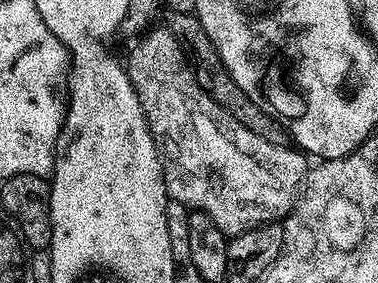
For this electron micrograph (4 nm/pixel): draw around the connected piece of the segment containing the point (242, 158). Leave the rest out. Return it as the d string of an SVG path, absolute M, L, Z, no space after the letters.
M148 29L136 41L140 42L132 48L131 55L125 58L125 69L137 92L137 100L141 100L147 126L161 151L168 199L181 203L188 211L202 210L228 236L244 234L256 230L258 226L286 219L296 204L303 179L307 176L308 155L290 145L273 144L257 136L257 132L249 132L245 124L241 124L225 107L203 91L195 79L188 55L171 29L155 29Z

